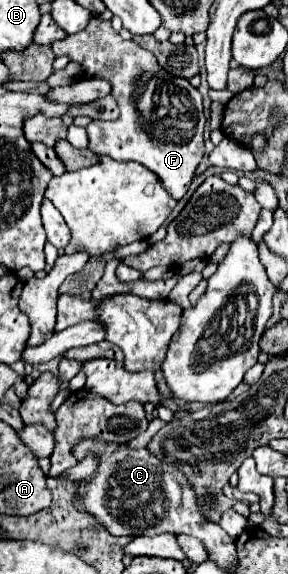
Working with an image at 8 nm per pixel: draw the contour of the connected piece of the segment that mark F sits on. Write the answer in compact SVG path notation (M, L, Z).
M93 16L89 26L83 32L71 34L69 38L55 42L51 46L57 56L67 54L67 56L71 56L73 62L79 62L83 66L83 70L87 72L87 78L105 78L113 84L111 94L115 96L115 100L121 108L121 116L113 122L101 122L101 120L91 122L87 126L87 136L89 136L87 148L99 156L111 156L113 160L119 160L119 162L139 162L141 166L145 166L147 170L157 174L157 178L161 180L161 184L169 192L169 196L179 202L185 196L185 192L189 190L195 170L205 154L205 146L203 146L205 116L203 116L203 104L201 104L199 90L193 88L189 84L189 80L175 78L171 74L163 72L163 68L159 68L153 52L137 46L133 40L123 40L119 36L119 32L115 32L109 22L99 20L99 16Z

